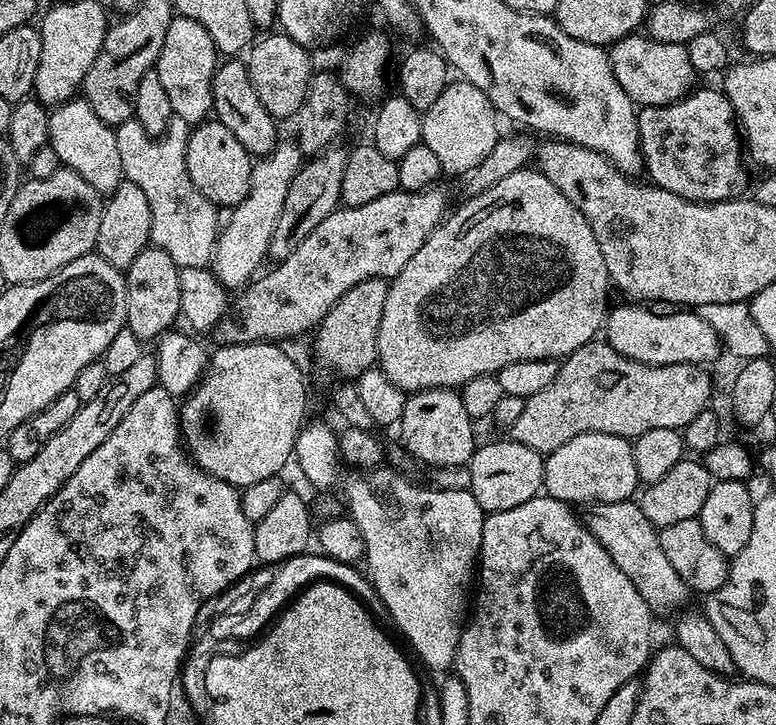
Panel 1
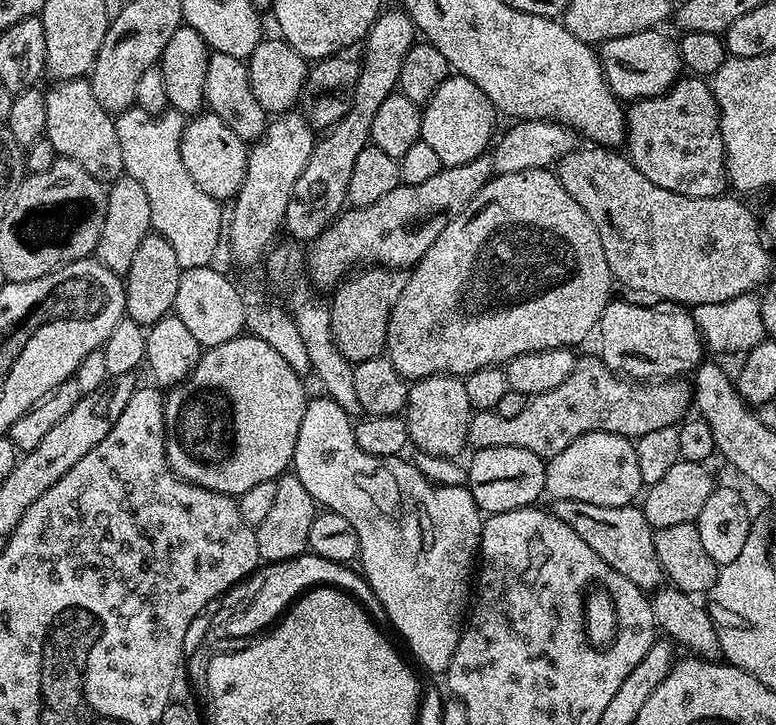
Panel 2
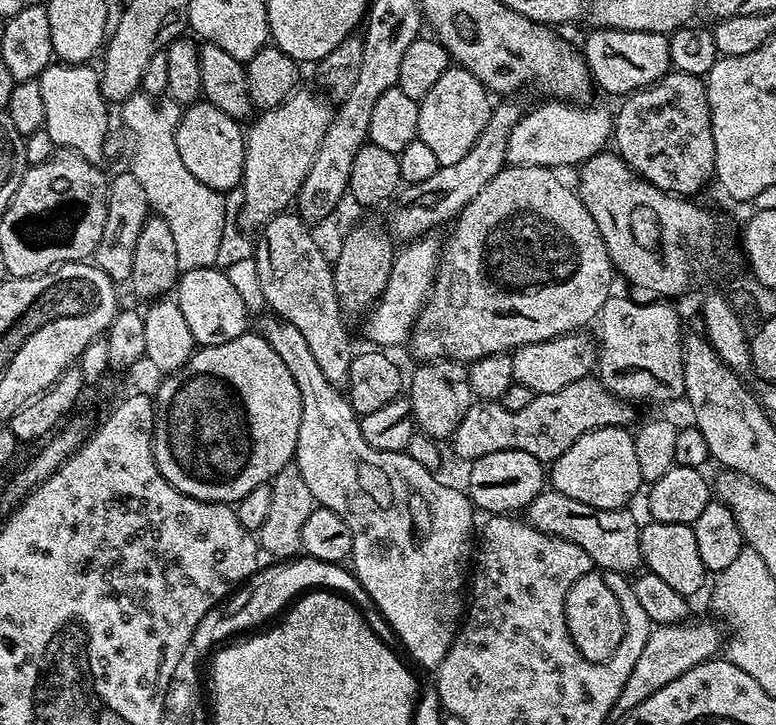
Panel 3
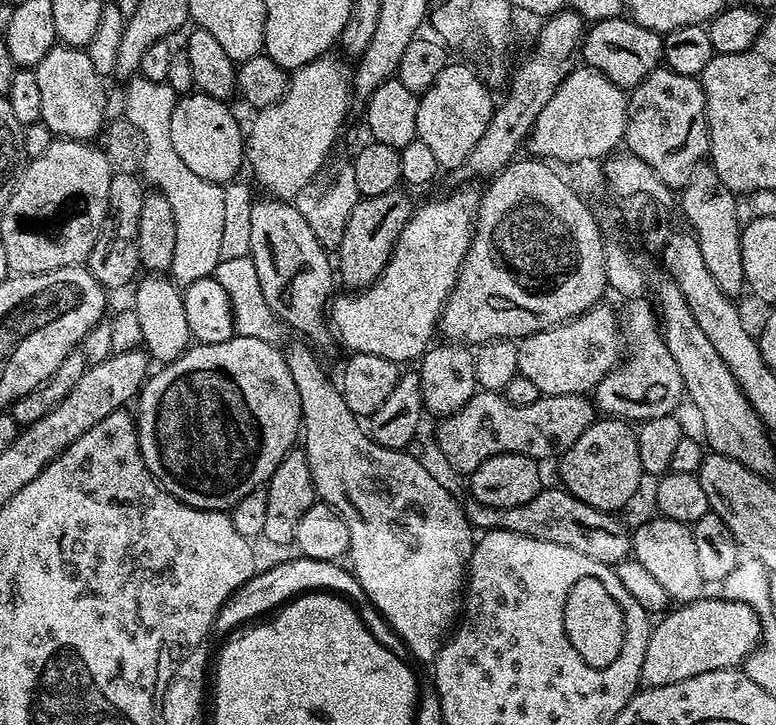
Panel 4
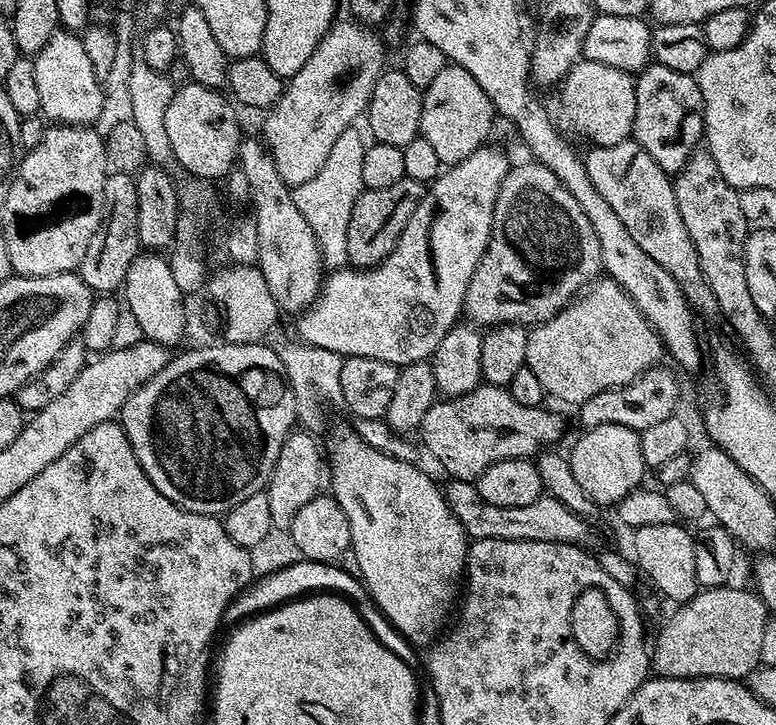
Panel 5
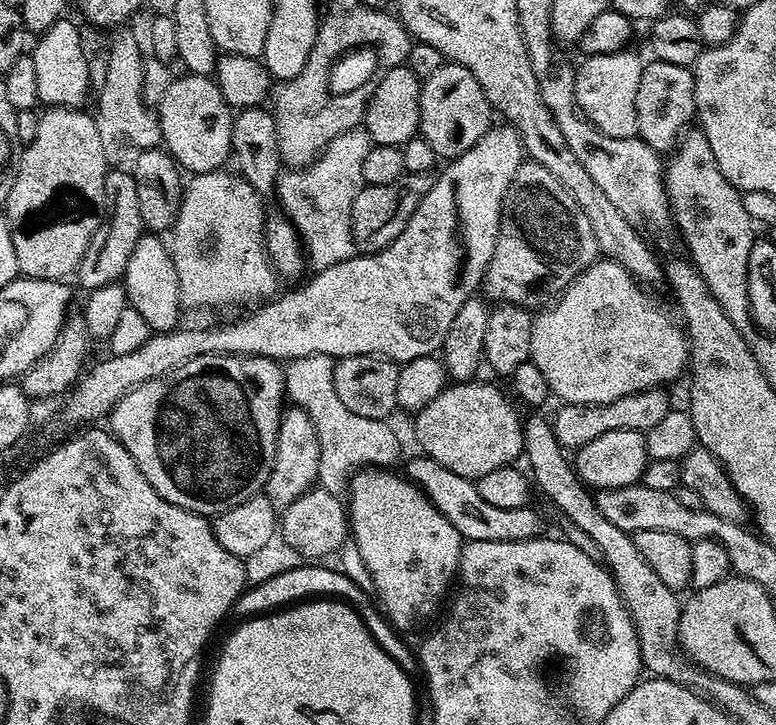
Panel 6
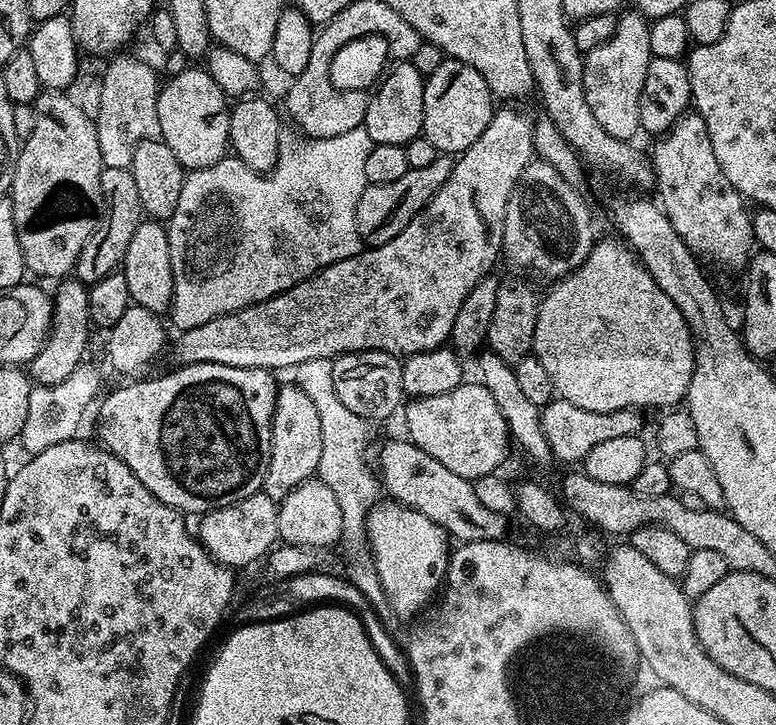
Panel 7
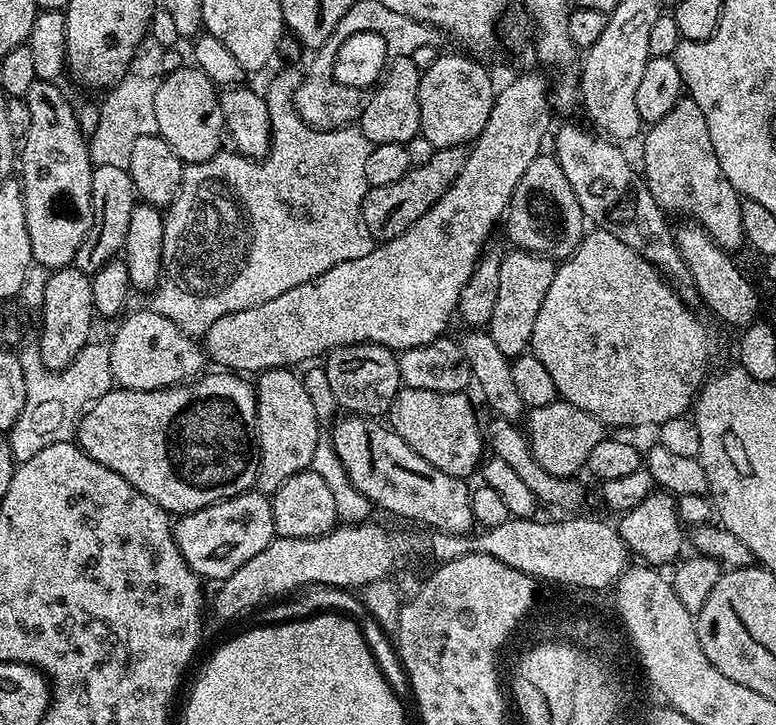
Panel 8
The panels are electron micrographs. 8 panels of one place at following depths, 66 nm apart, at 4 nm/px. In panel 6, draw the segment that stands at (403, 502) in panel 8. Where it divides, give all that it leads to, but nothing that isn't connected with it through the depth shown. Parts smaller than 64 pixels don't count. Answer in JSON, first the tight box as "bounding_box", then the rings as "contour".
{"bounding_box":[406,454,544,542],"contour":[[[416,454],[408,464],[406,476],[428,495],[438,511],[446,514],[450,526],[454,526],[454,530],[458,530],[465,541],[522,542],[535,540],[543,533],[540,531],[544,528],[544,520],[535,512],[535,507],[502,510],[502,506],[493,506],[491,502],[486,502],[486,498],[482,498],[482,494],[478,494],[473,481],[454,474],[454,470],[446,470],[446,466],[434,462],[430,456]]]}

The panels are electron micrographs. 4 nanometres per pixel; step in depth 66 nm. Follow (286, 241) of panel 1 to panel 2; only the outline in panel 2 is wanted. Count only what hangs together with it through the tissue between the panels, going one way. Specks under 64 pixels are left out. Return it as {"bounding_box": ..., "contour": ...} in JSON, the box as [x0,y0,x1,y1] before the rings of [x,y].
{"bounding_box":[282,6,417,241],"contour":[[[396,6],[388,10],[381,11],[362,41],[364,56],[350,110],[317,139],[316,145],[312,147],[310,162],[306,162],[306,170],[302,170],[298,182],[294,182],[294,194],[290,194],[290,202],[286,202],[282,225],[283,231],[293,236],[289,236],[293,241],[317,240],[332,225],[333,220],[345,211],[350,170],[354,170],[358,154],[362,154],[362,150],[370,143],[378,106],[382,106],[386,97],[397,91],[402,74],[402,58],[406,58],[413,44],[417,43],[416,26],[407,12]]]}

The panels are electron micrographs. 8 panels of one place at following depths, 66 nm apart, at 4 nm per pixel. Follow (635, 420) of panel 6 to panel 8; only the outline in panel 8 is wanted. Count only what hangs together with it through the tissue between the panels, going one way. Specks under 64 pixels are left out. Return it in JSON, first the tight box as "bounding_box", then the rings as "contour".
{"bounding_box":[526,398,606,477],"contour":[[[557,398],[550,406],[538,406],[531,409],[526,416],[526,437],[532,457],[550,474],[555,476],[575,477],[579,468],[587,465],[594,446],[606,438],[606,426],[596,416],[586,410],[578,410],[568,400]]]}

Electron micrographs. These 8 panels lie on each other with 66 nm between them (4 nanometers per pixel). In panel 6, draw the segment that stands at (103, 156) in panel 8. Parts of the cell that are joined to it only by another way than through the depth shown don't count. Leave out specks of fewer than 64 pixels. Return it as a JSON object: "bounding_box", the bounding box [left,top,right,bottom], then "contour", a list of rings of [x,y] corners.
{"bounding_box":[94,26,162,150],"contour":[[[128,26],[117,27],[111,36],[110,58],[106,64],[98,94],[97,110],[94,110],[99,137],[102,138],[106,148],[112,148],[118,144],[134,146],[133,149],[136,150],[159,147],[162,142],[159,119],[143,99],[144,50],[142,44],[132,40],[132,36],[128,34]]]}

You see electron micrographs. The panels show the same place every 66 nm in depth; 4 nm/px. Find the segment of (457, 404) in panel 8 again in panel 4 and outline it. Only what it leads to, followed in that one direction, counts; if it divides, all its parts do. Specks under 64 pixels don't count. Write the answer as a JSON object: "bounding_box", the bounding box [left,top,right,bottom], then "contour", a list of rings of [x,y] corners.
{"bounding_box":[436,391,598,474],"contour":[[[477,391],[476,395],[470,397],[466,406],[462,406],[452,416],[443,417],[436,428],[436,444],[440,447],[440,452],[444,455],[444,460],[456,472],[471,474],[482,466],[482,462],[491,456],[497,456],[503,452],[513,452],[529,456],[534,461],[545,462],[553,456],[559,458],[563,456],[574,442],[578,442],[580,435],[585,432],[597,419],[598,412],[593,401],[587,395],[567,396],[558,394],[557,396],[541,396],[534,406],[510,406],[510,402],[504,400],[499,392]]]}

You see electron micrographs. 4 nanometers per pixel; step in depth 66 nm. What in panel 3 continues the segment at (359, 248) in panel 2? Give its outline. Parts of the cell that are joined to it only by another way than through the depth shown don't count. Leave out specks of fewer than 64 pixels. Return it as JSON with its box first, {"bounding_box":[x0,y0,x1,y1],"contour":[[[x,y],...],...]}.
{"bounding_box":[386,98,522,242],"contour":[[[504,98],[504,100],[493,107],[486,130],[482,130],[482,134],[478,138],[478,142],[474,142],[474,146],[470,146],[470,154],[466,154],[466,158],[461,158],[458,162],[450,162],[442,164],[438,170],[438,174],[434,174],[430,178],[426,178],[426,182],[409,187],[408,200],[404,200],[392,212],[392,217],[386,220],[386,228],[389,233],[397,241],[411,242],[419,240],[421,236],[435,233],[439,224],[447,225],[449,222],[455,221],[460,215],[460,211],[467,206],[476,195],[478,195],[482,186],[486,186],[486,182],[490,182],[490,178],[494,178],[508,164],[506,158],[506,150],[510,142],[510,132],[514,130],[514,126],[520,120],[522,115],[522,107],[516,101],[516,98]]]}

